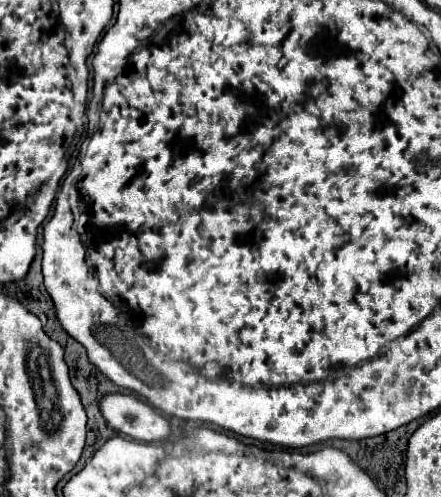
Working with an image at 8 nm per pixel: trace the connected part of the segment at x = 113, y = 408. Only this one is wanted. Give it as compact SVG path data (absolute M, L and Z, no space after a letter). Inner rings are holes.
M107 394L99 406L105 420L133 440L163 442L171 436L169 420L133 394Z

